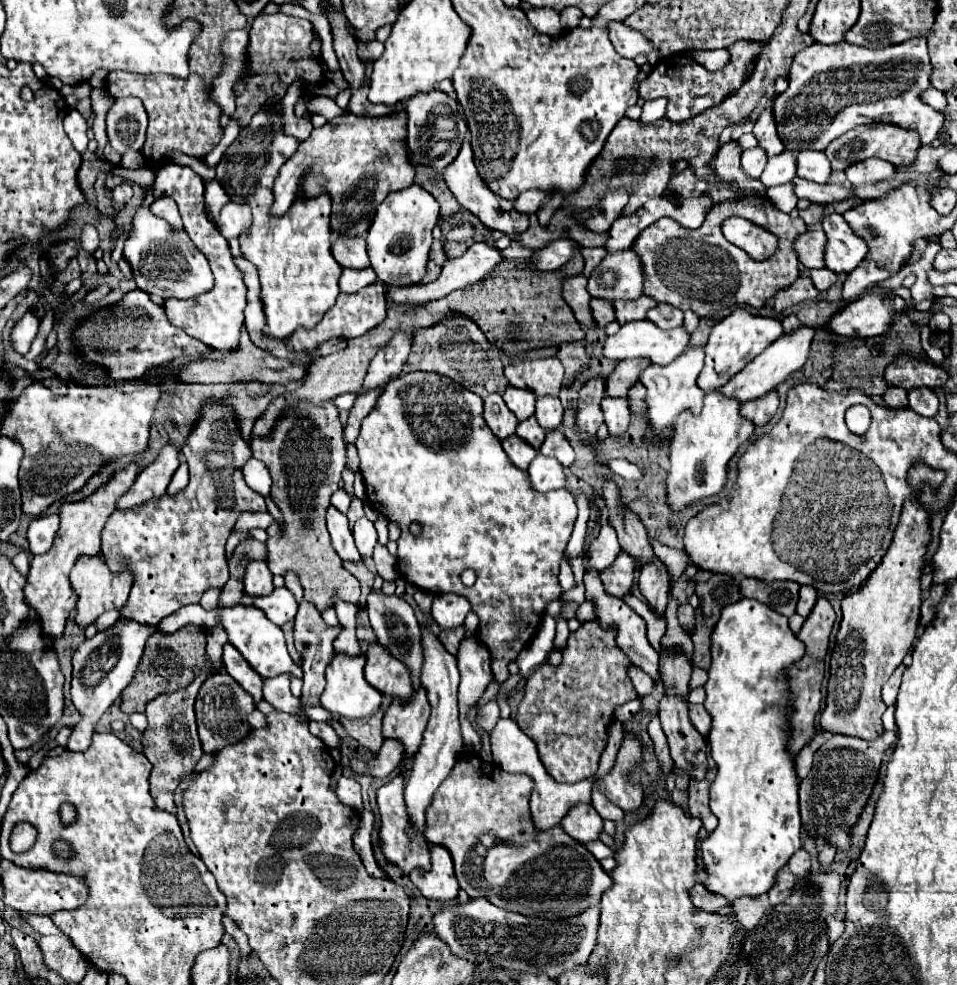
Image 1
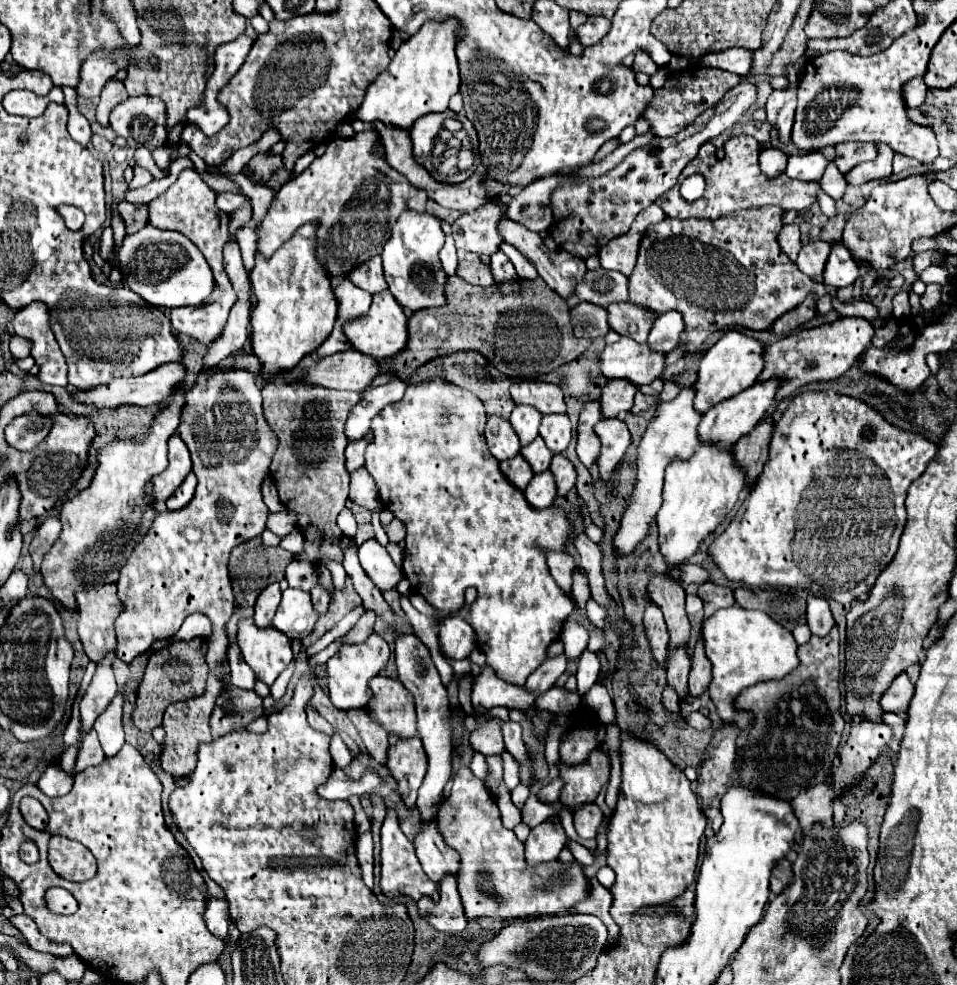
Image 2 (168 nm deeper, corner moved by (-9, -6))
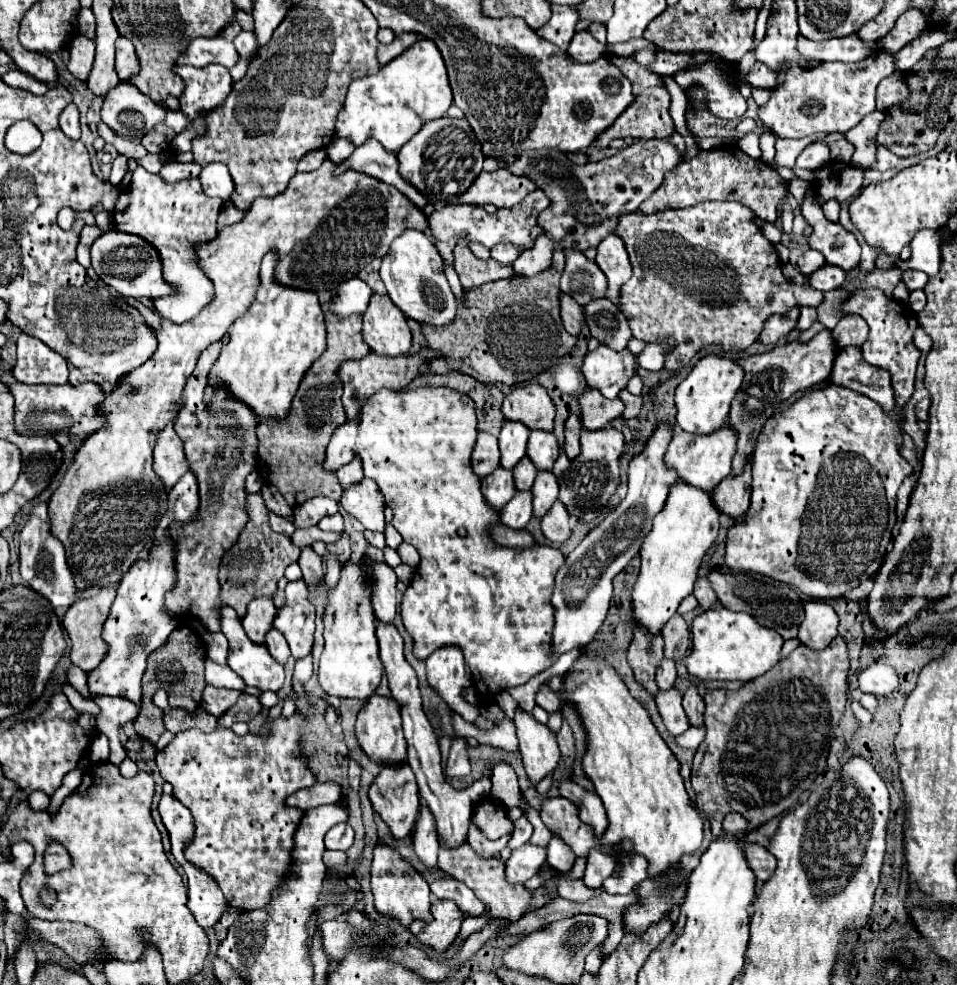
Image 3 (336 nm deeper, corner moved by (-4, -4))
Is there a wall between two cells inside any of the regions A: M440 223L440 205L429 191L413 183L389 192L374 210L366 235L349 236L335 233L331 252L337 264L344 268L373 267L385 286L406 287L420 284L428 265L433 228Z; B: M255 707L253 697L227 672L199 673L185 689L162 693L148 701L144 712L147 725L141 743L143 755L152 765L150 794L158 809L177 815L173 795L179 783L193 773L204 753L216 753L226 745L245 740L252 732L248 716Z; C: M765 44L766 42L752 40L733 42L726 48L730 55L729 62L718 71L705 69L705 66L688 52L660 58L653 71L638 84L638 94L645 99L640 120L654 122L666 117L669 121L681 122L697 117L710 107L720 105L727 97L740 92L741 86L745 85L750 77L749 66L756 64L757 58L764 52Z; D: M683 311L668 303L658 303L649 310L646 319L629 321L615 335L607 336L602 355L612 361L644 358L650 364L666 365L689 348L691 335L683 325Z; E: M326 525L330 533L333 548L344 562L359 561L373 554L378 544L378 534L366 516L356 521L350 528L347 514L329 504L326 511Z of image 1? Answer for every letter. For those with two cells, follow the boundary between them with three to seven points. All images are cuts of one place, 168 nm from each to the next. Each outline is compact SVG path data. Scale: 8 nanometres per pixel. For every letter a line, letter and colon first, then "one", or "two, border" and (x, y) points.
A: two, border (365, 235), (365, 250), (370, 265)
B: two, border (207, 675), (197, 689), (193, 702), (197, 735), (204, 752)
C: two, border (645, 100), (663, 96), (668, 101), (665, 112), (666, 116)
D: two, border (646, 318), (649, 318), (660, 327), (681, 324)
E: two, border (352, 528), (354, 545), (361, 558)

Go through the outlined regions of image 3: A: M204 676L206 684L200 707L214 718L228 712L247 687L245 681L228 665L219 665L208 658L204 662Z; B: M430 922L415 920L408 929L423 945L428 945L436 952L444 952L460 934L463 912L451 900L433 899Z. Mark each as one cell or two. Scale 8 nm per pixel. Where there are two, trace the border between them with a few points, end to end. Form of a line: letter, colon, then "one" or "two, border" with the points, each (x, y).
A: two, border (206, 684), (210, 683), (241, 691)
B: one

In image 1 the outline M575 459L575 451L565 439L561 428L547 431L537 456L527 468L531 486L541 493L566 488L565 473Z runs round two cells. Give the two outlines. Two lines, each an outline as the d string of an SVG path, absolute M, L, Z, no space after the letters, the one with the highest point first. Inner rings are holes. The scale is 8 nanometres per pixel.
M561 428L546 432L545 439L542 441L542 445L539 446L538 453L546 455L546 457L555 457L567 470L576 459L575 451L569 445L569 441L565 439Z
M538 453L527 468L531 480L531 486L541 493L553 492L566 488L567 468L555 457L546 457Z

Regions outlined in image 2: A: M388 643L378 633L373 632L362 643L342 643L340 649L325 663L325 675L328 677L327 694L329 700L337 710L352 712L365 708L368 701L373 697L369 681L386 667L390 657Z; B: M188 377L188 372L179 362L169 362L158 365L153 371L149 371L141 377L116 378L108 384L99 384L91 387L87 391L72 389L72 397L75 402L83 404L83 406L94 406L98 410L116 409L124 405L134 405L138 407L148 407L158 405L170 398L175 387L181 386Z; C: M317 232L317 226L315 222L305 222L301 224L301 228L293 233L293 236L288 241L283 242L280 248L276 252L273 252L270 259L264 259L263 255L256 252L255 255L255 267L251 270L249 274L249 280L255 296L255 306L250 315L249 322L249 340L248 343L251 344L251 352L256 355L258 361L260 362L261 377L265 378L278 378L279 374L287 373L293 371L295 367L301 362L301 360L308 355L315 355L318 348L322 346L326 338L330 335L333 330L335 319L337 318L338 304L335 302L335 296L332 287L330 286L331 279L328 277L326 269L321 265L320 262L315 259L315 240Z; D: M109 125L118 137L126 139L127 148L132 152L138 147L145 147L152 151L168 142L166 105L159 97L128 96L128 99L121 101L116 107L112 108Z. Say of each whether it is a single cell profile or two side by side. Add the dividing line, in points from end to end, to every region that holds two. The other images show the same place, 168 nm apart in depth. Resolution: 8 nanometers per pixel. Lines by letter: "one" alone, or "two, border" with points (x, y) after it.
A: one
B: one
C: one
D: one

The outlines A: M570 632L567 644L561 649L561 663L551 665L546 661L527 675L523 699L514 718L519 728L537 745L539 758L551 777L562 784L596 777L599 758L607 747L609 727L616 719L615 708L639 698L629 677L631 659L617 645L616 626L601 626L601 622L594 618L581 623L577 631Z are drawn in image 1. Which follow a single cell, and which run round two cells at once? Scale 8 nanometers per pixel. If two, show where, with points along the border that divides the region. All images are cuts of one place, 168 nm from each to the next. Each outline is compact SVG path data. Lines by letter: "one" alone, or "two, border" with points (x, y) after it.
A: one

